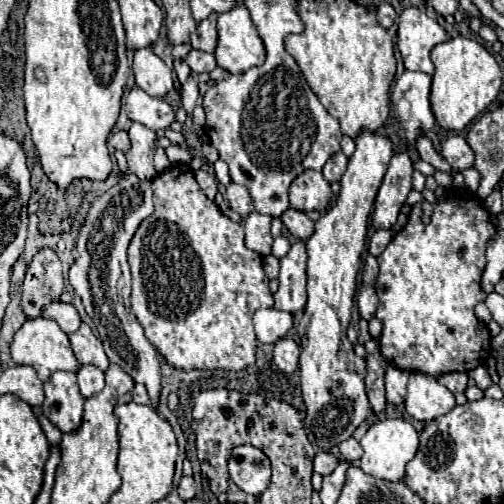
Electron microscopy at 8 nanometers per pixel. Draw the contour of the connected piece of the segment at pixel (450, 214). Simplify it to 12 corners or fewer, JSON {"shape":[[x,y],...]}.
{"shape":[[435,201],[377,257],[383,357],[441,377],[491,353],[473,307],[491,213]]}

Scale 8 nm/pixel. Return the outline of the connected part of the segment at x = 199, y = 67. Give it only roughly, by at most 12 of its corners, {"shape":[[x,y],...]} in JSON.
{"shape":[[191,49],[185,61],[195,73],[215,69],[213,53]]}

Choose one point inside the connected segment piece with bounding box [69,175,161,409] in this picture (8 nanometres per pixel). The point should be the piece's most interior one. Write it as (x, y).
(100, 275)

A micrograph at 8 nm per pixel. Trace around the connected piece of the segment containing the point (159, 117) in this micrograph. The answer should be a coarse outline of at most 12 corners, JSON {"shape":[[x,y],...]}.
{"shape":[[139,87],[127,95],[131,121],[151,131],[175,121],[169,103]]}

